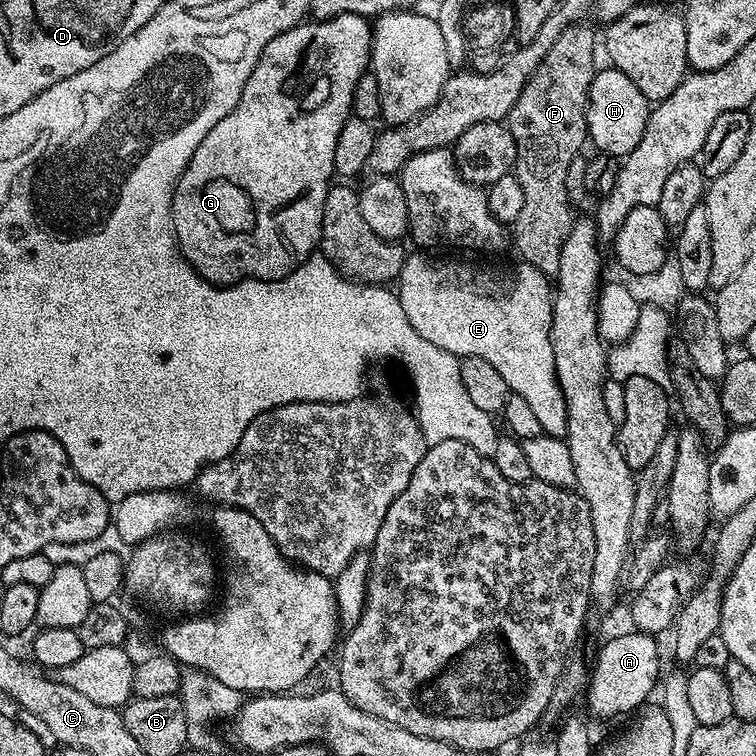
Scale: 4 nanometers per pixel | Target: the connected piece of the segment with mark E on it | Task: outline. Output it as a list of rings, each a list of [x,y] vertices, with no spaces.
[[[436,254],[416,255],[420,256],[405,255],[398,277],[398,295],[402,310],[406,310],[406,318],[410,318],[410,326],[414,326],[426,342],[434,342],[434,346],[458,358],[486,358],[486,362],[506,378],[509,393],[530,402],[538,422],[542,422],[543,435],[563,437],[568,430],[568,419],[564,395],[556,380],[554,346],[550,342],[554,288],[549,277],[523,262],[517,263],[513,272],[491,272],[488,268],[463,264],[460,260],[439,260]]]

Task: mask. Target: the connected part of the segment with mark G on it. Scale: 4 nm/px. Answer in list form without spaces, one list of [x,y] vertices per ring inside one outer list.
[[[342,14],[329,20],[308,23],[298,23],[290,30],[278,34],[278,38],[266,42],[266,50],[262,50],[250,78],[246,78],[246,86],[242,90],[238,106],[234,106],[234,110],[230,110],[230,114],[226,114],[226,118],[222,118],[222,122],[218,122],[218,126],[214,126],[214,130],[210,130],[210,134],[202,138],[202,146],[194,150],[186,170],[176,179],[176,186],[172,190],[172,221],[176,231],[176,245],[193,270],[214,285],[231,286],[239,284],[241,280],[281,280],[291,272],[296,272],[298,266],[305,264],[320,247],[324,203],[334,180],[334,146],[338,146],[338,134],[352,115],[354,86],[358,86],[358,82],[370,68],[373,25],[358,14]]]

